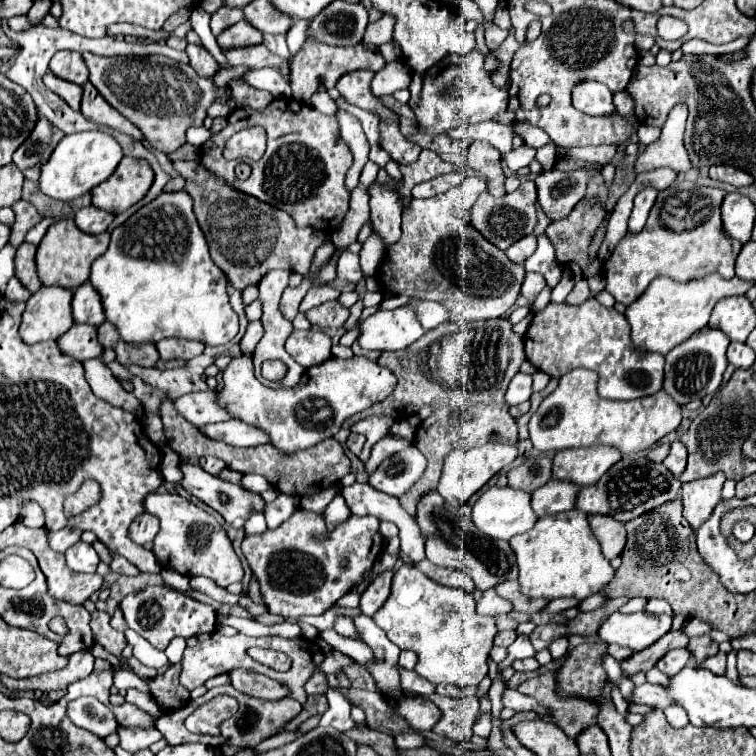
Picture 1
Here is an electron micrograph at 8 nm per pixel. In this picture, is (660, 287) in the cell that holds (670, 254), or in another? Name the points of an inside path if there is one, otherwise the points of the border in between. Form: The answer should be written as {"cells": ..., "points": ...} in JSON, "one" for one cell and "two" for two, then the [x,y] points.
{"cells":"two","points":[[636,300],[645,293],[649,284],[657,276],[669,276],[669,278],[679,282],[688,282],[692,279]]}

